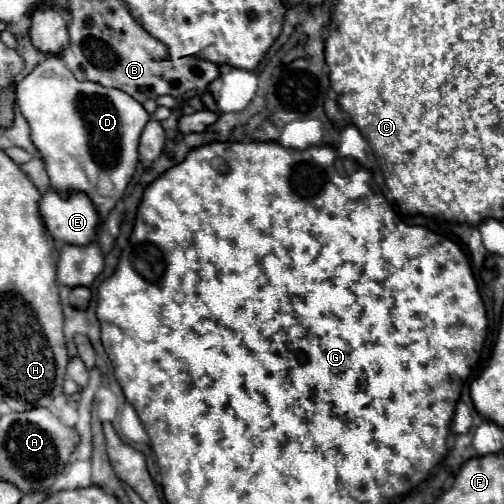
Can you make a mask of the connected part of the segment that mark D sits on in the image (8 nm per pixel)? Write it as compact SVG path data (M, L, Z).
M48 54L46 60L40 62L34 72L30 72L26 78L18 82L16 102L22 116L28 120L32 140L46 162L50 186L62 194L68 194L70 192L68 188L86 192L98 206L100 218L106 218L108 212L114 208L114 204L122 198L138 164L140 134L150 120L142 104L122 90L104 88L102 84L96 82L76 80L76 76L72 76L72 72L64 66L58 54Z

